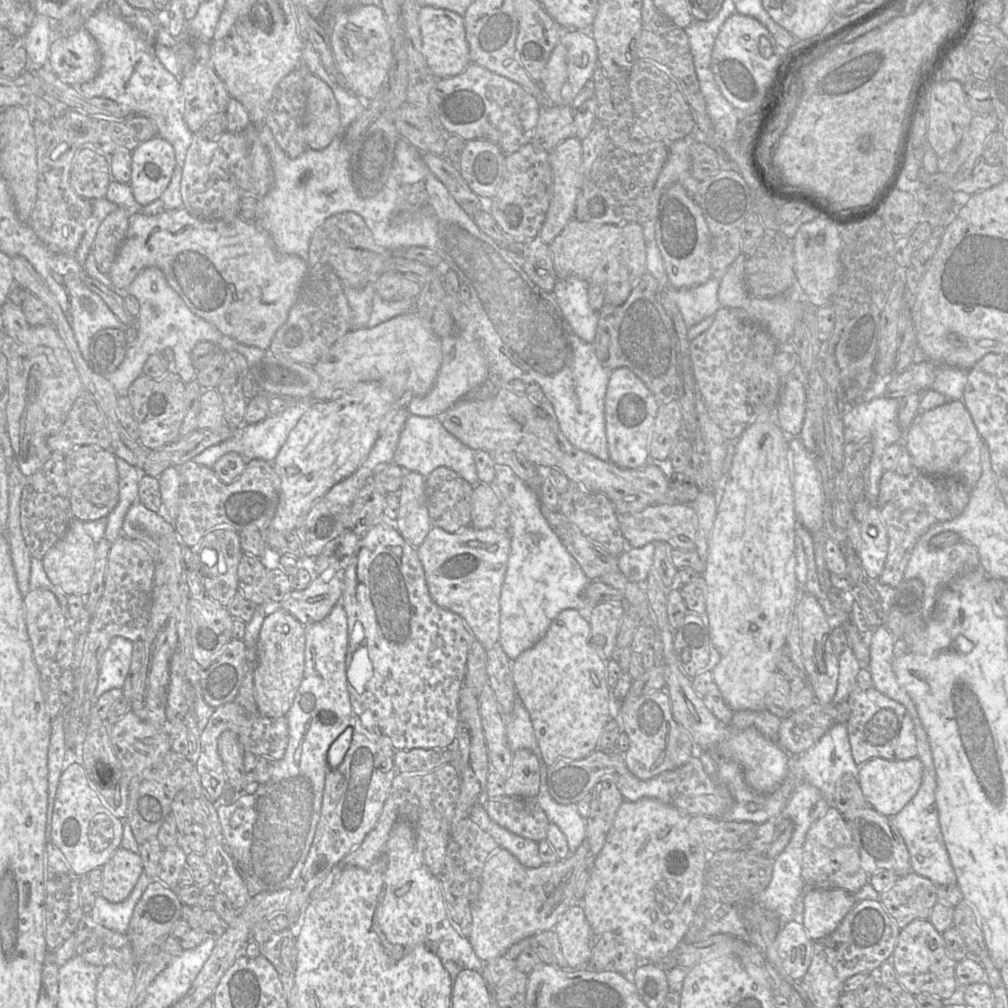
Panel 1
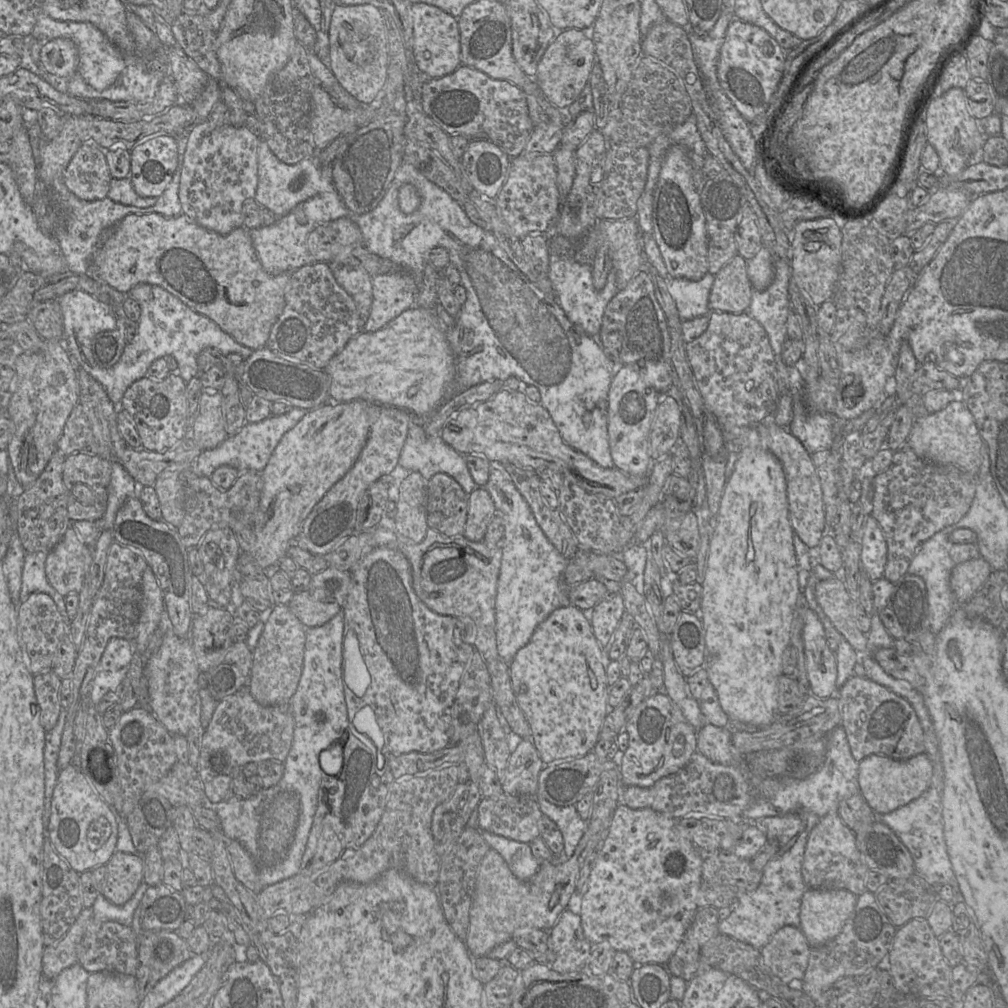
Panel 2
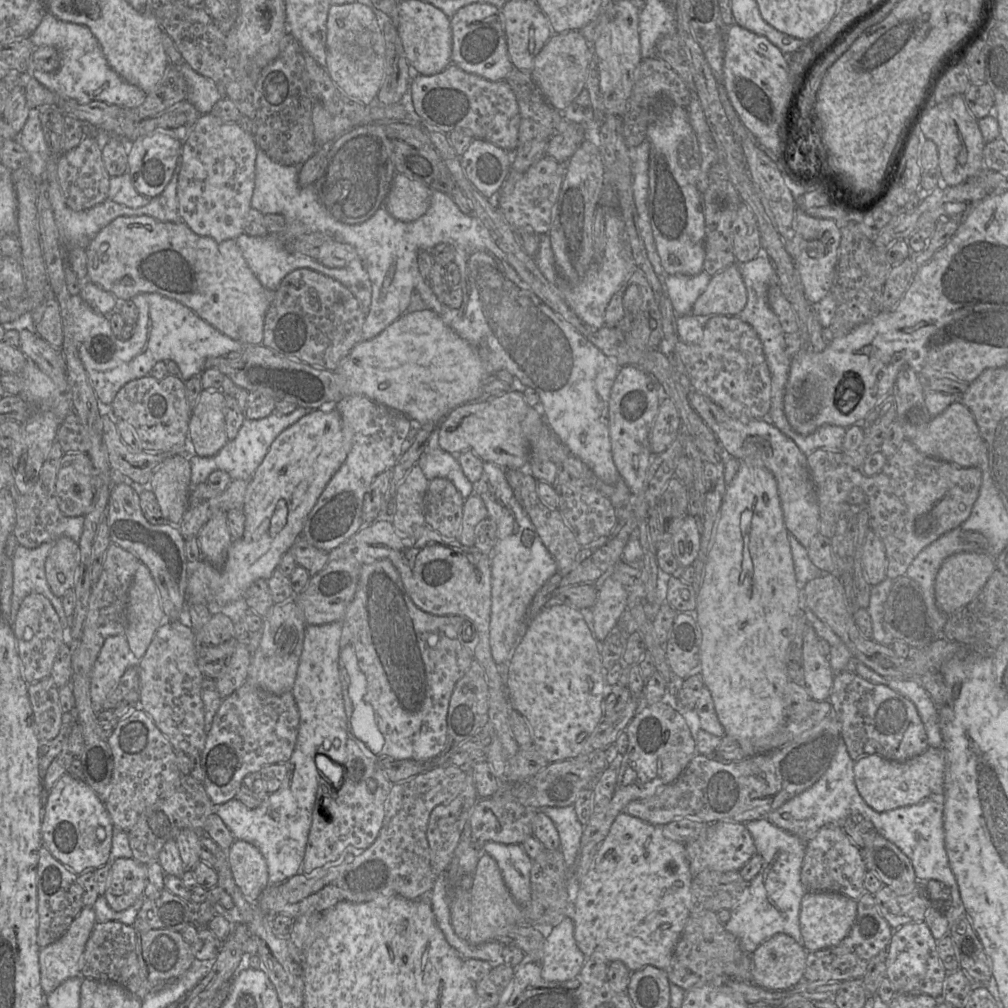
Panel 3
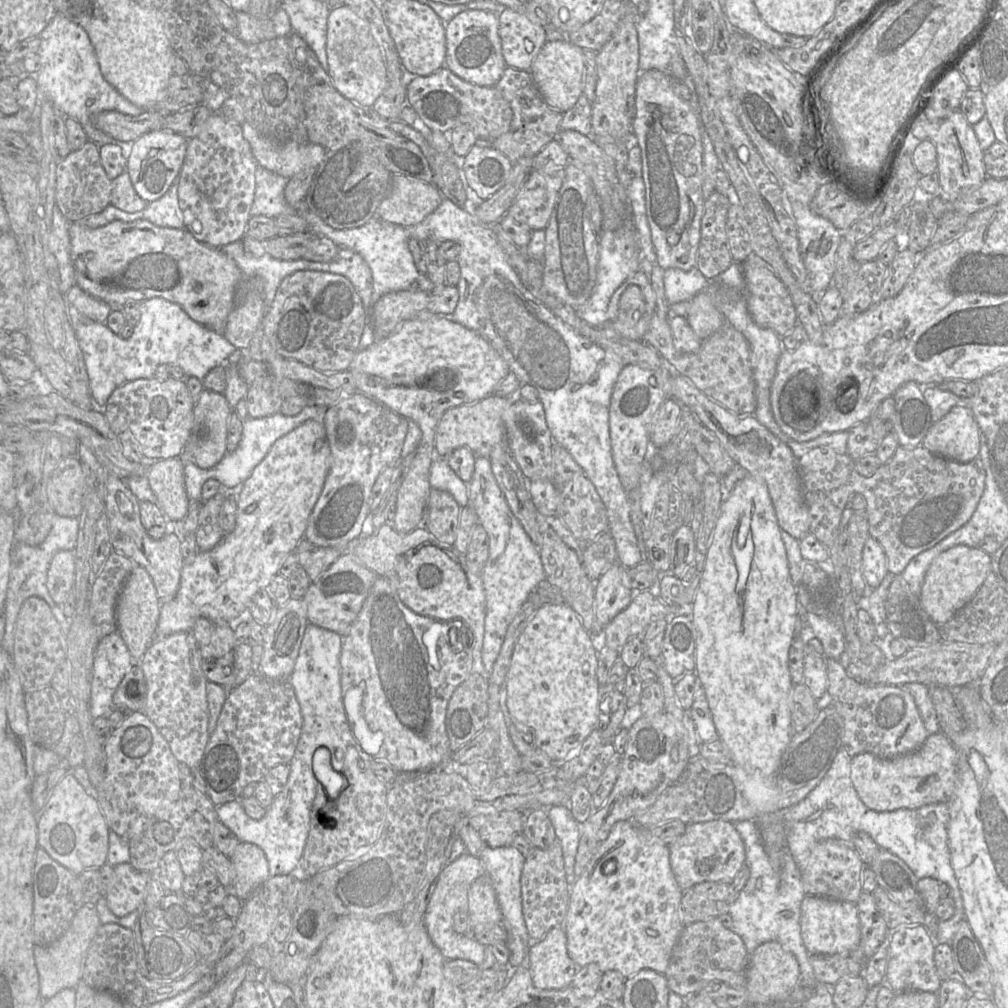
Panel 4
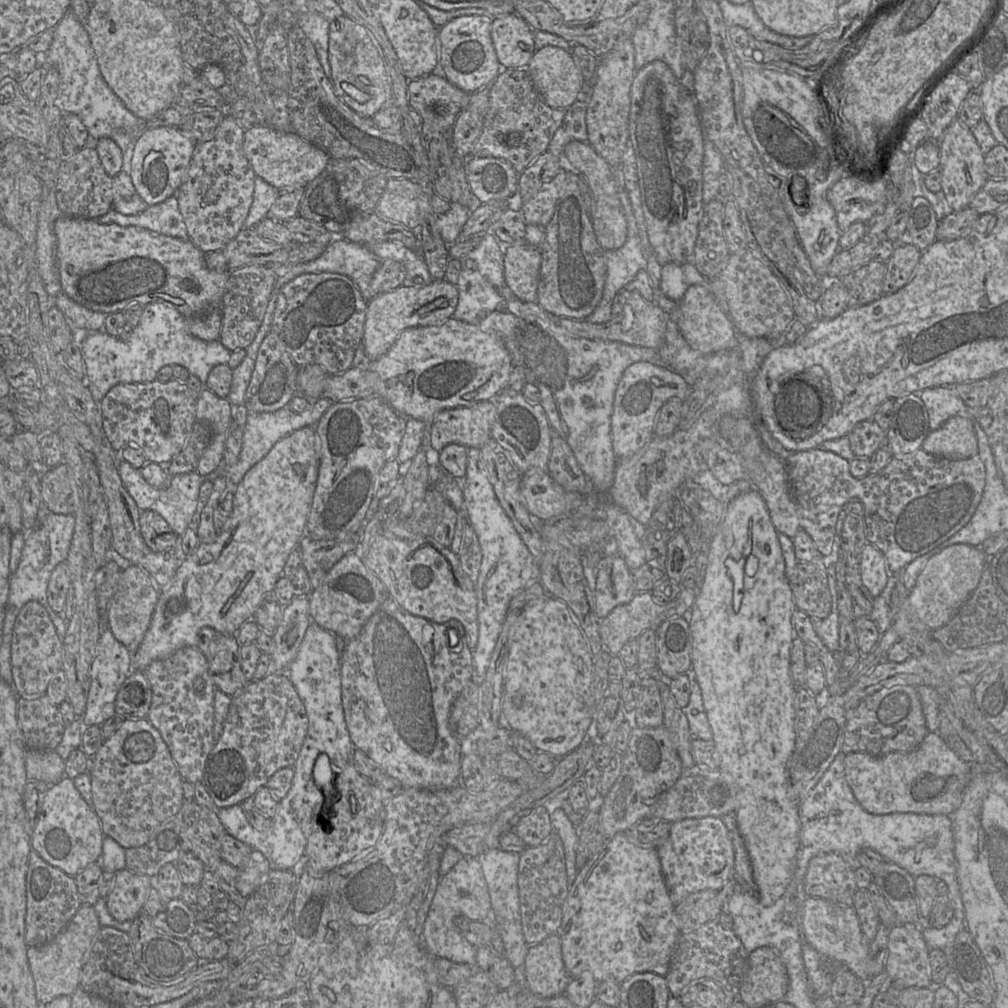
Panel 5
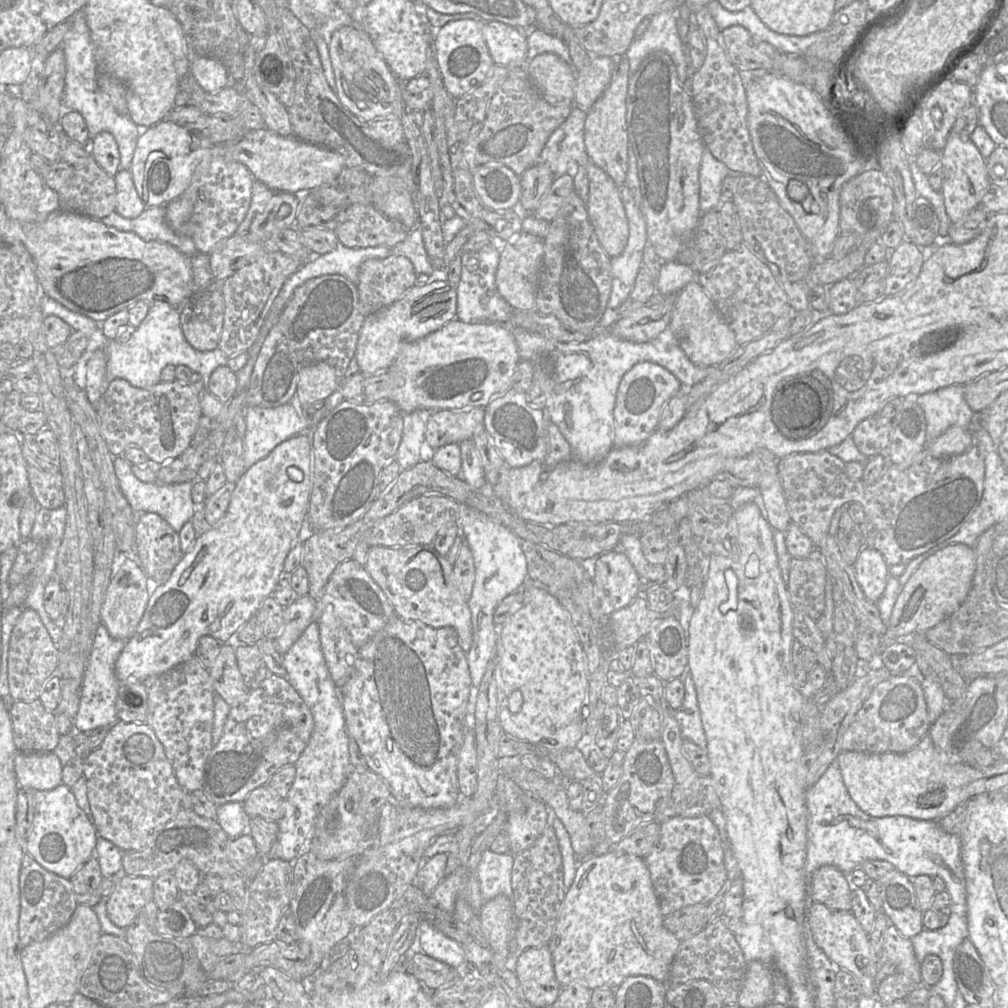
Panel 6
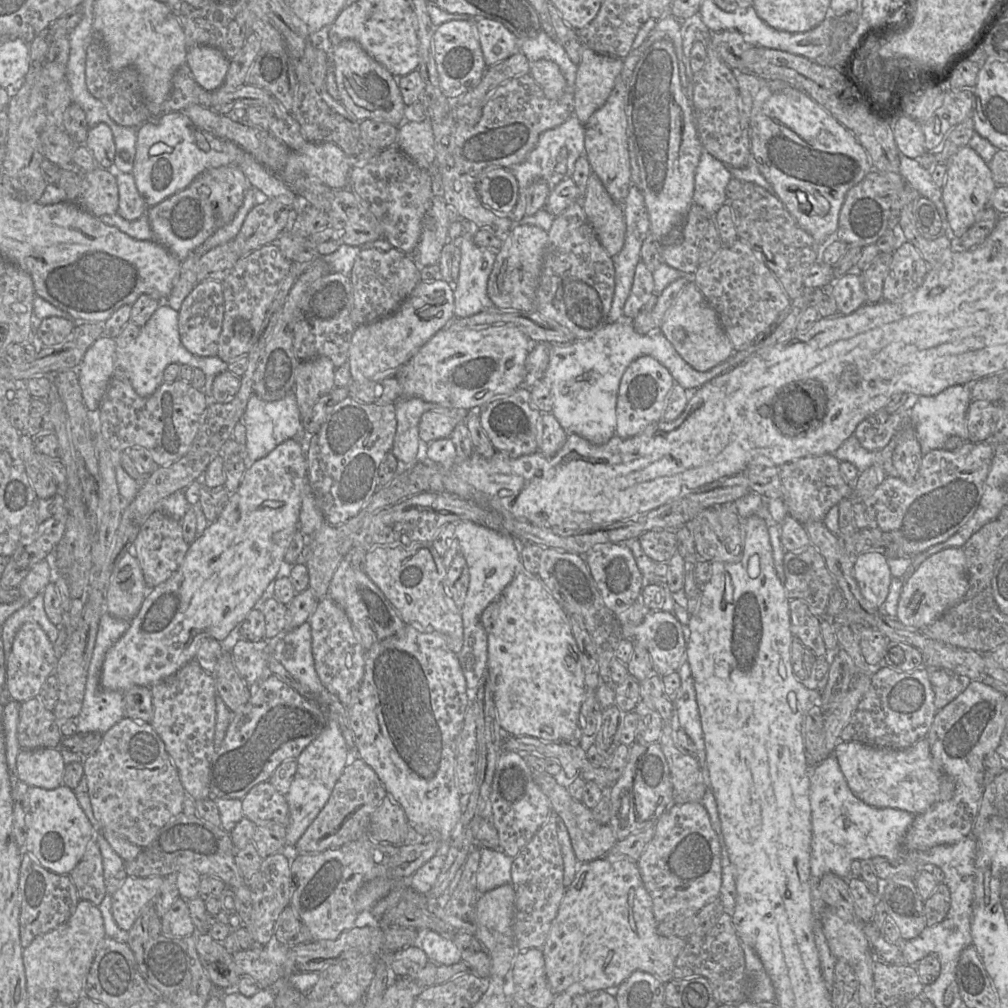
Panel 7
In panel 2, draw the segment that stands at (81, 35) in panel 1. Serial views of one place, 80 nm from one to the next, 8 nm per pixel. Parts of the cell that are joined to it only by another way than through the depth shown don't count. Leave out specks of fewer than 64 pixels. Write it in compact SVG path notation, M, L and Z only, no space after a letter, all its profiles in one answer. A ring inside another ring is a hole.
M56 38L45 43L40 51L41 68L48 74L71 77L78 65L78 49L68 38Z

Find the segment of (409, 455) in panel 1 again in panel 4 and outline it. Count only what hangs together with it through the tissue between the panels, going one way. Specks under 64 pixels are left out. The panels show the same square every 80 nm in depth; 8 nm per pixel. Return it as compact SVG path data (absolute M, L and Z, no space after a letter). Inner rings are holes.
M445 457L432 461L429 481L431 489L447 491L461 508L468 506L468 484L455 474Z

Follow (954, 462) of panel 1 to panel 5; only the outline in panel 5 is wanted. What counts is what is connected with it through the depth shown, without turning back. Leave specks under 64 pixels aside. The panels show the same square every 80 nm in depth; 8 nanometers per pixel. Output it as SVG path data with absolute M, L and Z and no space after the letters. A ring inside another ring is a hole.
M951 417L940 428L928 433L922 448L946 458L967 459L975 455L978 444L972 418Z

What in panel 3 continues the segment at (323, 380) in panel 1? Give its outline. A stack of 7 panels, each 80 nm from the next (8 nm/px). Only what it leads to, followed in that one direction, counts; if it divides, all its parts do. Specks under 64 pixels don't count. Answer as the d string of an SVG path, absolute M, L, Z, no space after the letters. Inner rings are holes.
M423 309L419 311L406 311L398 319L389 324L380 334L370 340L360 340L339 363L336 370L339 374L339 390L343 396L348 395L363 395L377 403L385 405L389 408L395 409L407 415L413 422L425 425L430 422L439 422L457 406L476 401L482 394L482 386L487 380L486 373L482 361L475 351L475 349L463 338L461 338L455 331L444 323L441 317L431 309Z

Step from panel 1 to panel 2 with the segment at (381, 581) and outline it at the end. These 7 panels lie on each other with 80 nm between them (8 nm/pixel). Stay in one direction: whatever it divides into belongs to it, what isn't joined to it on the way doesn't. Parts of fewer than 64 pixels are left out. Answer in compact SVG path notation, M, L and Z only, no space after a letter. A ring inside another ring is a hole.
M386 547L376 548L368 553L351 571L351 584L348 595L343 606L344 633L343 642L348 635L348 631L354 631L360 642L360 650L364 662L370 672L370 683L363 696L356 696L346 685L346 694L344 694L347 714L348 727L355 717L356 713L364 706L373 709L376 722L383 734L384 745L381 752L384 754L405 754L409 752L432 753L450 745L452 706L459 687L459 682L465 670L469 658L474 652L474 646L468 645L461 639L460 621L455 616L440 615L430 610L416 595L412 586L411 566L407 558L398 550Z

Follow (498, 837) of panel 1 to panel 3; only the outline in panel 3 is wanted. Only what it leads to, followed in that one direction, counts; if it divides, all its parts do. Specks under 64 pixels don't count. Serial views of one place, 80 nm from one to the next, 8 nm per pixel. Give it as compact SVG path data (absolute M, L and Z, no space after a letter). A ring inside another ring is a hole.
M488 841L482 846L482 852L497 862L504 883L514 900L521 906L531 901L530 873L532 859L521 844L502 844Z

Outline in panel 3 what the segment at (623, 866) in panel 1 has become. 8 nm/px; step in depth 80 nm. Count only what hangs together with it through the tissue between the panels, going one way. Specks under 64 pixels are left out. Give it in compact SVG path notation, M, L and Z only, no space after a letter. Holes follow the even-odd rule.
M622 811L613 821L606 838L599 844L597 855L588 873L584 879L577 884L574 890L574 937L578 948L586 958L605 958L608 963L619 960L623 962L631 972L636 972L645 966L655 966L659 969L666 970L671 962L674 948L690 917L689 902L693 878L686 856L685 844L666 838L663 835L662 826L649 824Z

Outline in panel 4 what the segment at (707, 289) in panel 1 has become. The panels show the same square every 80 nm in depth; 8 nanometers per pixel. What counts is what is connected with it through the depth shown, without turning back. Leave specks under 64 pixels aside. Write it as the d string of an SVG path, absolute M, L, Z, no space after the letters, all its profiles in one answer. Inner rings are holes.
M695 266L689 271L669 268L664 271L664 288L668 303L690 301L697 293L712 285Z

